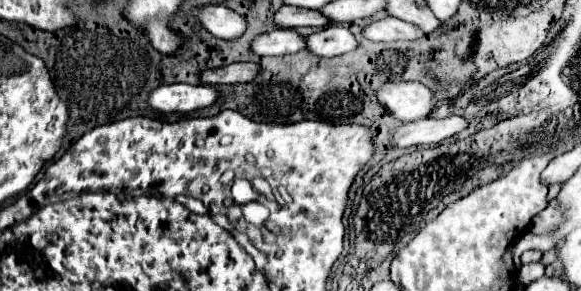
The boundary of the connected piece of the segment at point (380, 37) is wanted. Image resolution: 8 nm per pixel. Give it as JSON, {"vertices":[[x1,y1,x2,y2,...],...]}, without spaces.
{"vertices":[[383,17,365,25,361,29,361,35,369,41,399,41,399,39,411,41,411,39,423,37,423,33,417,27,397,21,395,17]]}

